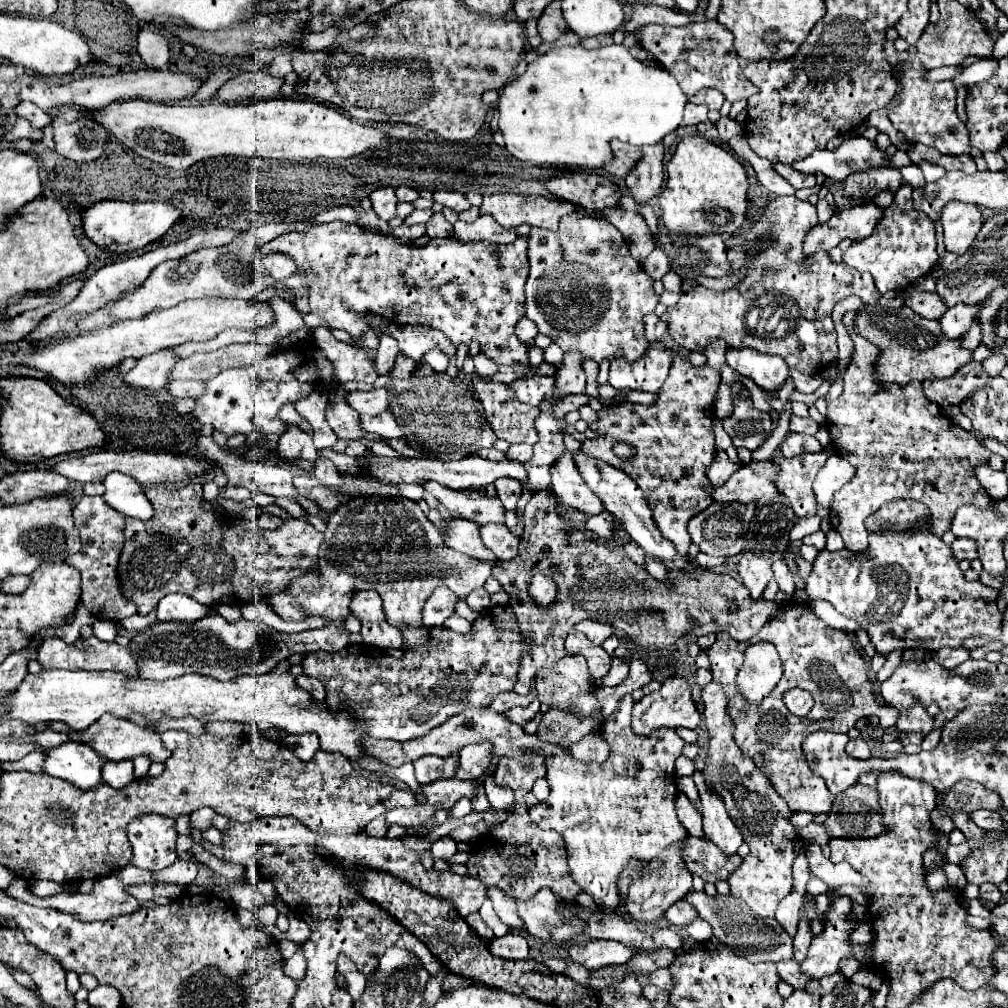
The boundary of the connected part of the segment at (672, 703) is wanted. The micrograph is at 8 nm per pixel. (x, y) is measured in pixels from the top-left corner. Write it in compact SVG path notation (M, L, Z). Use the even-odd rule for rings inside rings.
M666 678L658 692L644 696L640 702L634 704L634 710L632 710L632 730L636 730L636 734L640 736L648 736L652 734L652 730L660 730L660 728L682 726L682 728L694 730L698 728L698 724L700 724L700 714L690 696L690 684L684 678Z

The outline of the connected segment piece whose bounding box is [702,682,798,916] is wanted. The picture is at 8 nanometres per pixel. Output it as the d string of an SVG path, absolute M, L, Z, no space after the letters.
M710 682L702 690L704 700L704 724L710 734L710 750L706 758L706 768L702 770L706 780L722 796L730 818L734 818L740 828L744 842L750 846L749 854L728 877L732 896L741 898L758 916L774 916L778 900L782 900L792 890L792 862L798 856L794 852L792 840L798 828L788 822L790 808L784 798L778 798L776 790L768 778L756 770L754 762L740 752L732 738L732 720L726 712L728 698L720 684Z

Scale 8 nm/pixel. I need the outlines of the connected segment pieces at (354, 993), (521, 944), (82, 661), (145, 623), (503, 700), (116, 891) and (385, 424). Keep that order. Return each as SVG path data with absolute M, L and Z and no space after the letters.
M340 956L338 958L338 966L342 968L344 966L344 978L346 978L346 984L348 984L348 992L354 1000L360 1000L362 994L364 994L364 986L366 986L366 976L360 974L354 964L346 958L346 956Z
M508 932L502 938L494 938L488 944L488 950L492 950L492 954L496 954L498 958L508 958L508 960L526 960L528 958L528 942L522 934L516 932Z
M46 638L42 642L42 646L38 648L38 662L42 664L44 670L50 668L64 668L64 670L88 670L88 672L100 672L100 670L112 670L112 672L120 672L128 678L134 678L139 675L137 664L132 658L132 654L128 652L128 648L120 646L118 642L100 642L98 638L88 638L86 644L90 646L88 650L78 650L74 644L66 644L60 638Z
M152 610L152 612L146 614L146 616L138 616L138 614L128 616L128 618L120 620L120 626L122 626L126 632L142 632L142 630L150 628L154 622L156 622L156 612Z
M532 682L532 690L526 696L516 694L516 692L502 692L500 696L496 696L496 700L492 700L490 706L496 712L504 712L504 710L508 710L512 706L528 706L534 698L536 698L536 682Z
M108 874L96 880L96 886L90 894L56 894L50 898L38 898L32 894L32 906L54 908L60 912L76 914L80 920L104 920L112 916L132 914L140 910L140 902L126 890L116 874Z
M386 410L384 414L378 414L378 416L362 416L362 428L366 432L376 432L382 438L400 438L400 436L404 436L404 430L398 424L392 410Z

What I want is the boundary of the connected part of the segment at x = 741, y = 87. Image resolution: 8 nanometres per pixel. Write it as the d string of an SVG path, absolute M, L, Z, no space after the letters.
M716 20L690 22L678 28L648 24L646 28L642 28L642 32L644 36L640 38L640 46L650 52L656 62L680 82L680 88L686 96L698 92L700 88L716 88L726 96L726 100L734 102L740 98L750 98L756 92L750 80L742 74L738 54L732 46L732 32L728 32Z

